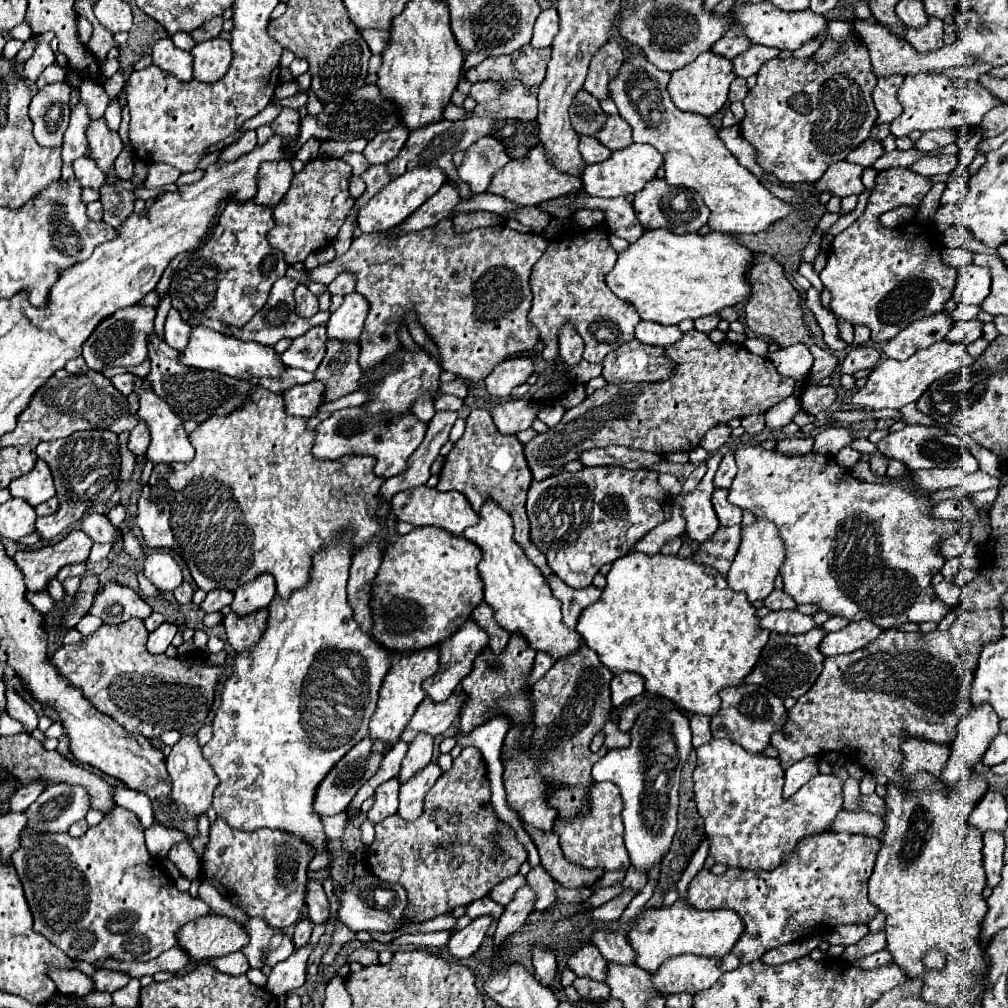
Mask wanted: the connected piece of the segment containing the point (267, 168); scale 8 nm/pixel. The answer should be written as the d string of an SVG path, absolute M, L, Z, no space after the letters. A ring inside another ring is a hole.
M290 160L264 162L258 172L258 192L252 198L252 202L274 208L288 192L292 176L294 172L290 166Z

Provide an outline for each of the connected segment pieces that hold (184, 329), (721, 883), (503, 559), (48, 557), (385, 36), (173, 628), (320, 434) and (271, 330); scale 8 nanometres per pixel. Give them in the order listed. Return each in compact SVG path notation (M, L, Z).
M170 308L168 312L168 318L166 318L166 344L178 352L184 352L188 342L190 342L190 332L192 332L192 326L188 322L182 320L180 312L176 308Z
M824 832L822 836L808 836L798 844L794 850L794 856L786 856L784 864L780 868L774 868L774 872L746 872L738 868L728 868L724 876L714 876L710 870L700 870L696 878L688 886L688 902L694 904L698 910L710 910L710 908L732 908L746 920L746 932L742 940L734 946L734 952L730 956L724 956L722 960L706 960L702 956L674 956L674 960L668 960L662 970L654 974L654 984L662 988L662 992L676 994L676 992L690 992L696 994L700 990L710 988L722 974L736 970L738 966L750 964L754 960L760 960L760 956L766 950L778 948L782 944L790 944L802 934L826 934L842 924L868 924L876 914L878 908L870 904L868 900L868 878L874 870L876 858L880 850L880 840L872 836L858 836L858 834L846 834L846 832Z
M488 498L480 508L480 522L466 528L464 536L482 548L484 556L478 570L484 580L484 602L494 608L498 624L508 632L520 632L534 650L544 650L556 660L576 652L582 644L582 636L564 626L560 602L552 596L546 578L514 542L512 516Z
M72 530L58 544L44 546L40 550L18 550L14 560L20 562L20 570L28 580L28 592L48 590L50 580L56 578L62 566L86 562L92 544L92 538L82 530Z
M362 30L362 36L368 42L372 54L376 54L376 56L382 56L382 52L390 44L390 32L386 32L386 30Z
M160 624L150 636L148 636L148 650L152 654L164 654L164 650L170 646L174 634L178 632L178 626L176 624Z
M344 408L316 426L312 456L318 460L336 460L346 454L374 454L378 460L374 468L376 474L390 478L406 470L406 460L420 446L424 434L426 424L420 422L416 416L402 416L402 420L394 420L394 424L382 424L382 420L370 420L368 416L362 416L362 410L358 408Z
M288 276L280 278L272 288L266 306L260 312L256 312L254 318L246 326L242 326L242 328L230 326L232 336L238 338L238 340L254 340L254 342L264 344L264 346L274 346L282 338L298 338L304 332L308 332L310 328L314 328L318 324L326 324L328 318L330 318L330 312L318 312L314 318L296 316L296 312L294 312L294 290L296 290L296 282L292 278L288 278Z

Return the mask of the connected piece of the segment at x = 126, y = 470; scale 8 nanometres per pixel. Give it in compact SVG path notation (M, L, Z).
M122 432L118 435L121 457L120 477L123 481L128 481L132 477L136 461L135 456L127 447L129 435L129 432Z

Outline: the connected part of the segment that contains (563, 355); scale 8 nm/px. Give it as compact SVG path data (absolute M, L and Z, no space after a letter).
M564 326L560 332L560 360L568 366L580 364L584 354L584 342L572 326Z

